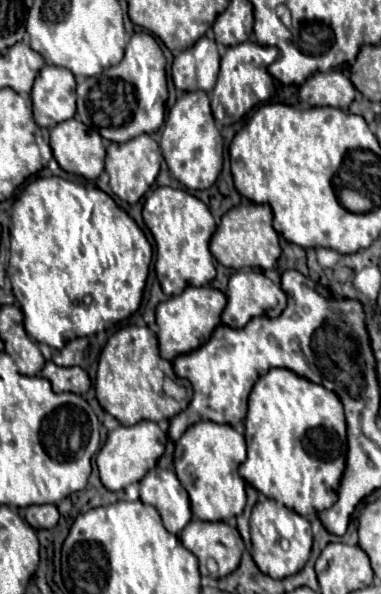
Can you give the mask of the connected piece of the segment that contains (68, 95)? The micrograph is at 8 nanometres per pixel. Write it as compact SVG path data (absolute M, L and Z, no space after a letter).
M44 66L32 88L34 120L42 128L52 128L76 114L76 80L66 68Z

